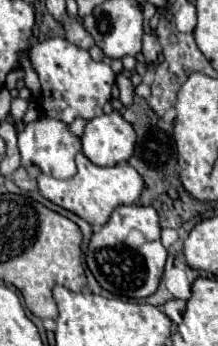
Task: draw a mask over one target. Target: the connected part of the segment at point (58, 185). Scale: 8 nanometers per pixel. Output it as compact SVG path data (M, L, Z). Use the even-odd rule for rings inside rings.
M81 152L75 156L75 162L77 162L77 174L73 178L67 178L67 180L59 180L59 178L53 178L49 174L39 174L37 182L39 182L39 192L51 200L53 204L77 214L79 218L83 218L85 222L89 222L93 228L99 228L103 226L111 212L117 208L117 206L123 206L123 204L135 204L135 200L139 198L141 190L143 190L143 180L141 176L137 174L137 170L133 166L126 164L117 164L117 166L111 166L111 168L103 168L103 166L97 166L93 164L89 158L85 158Z

